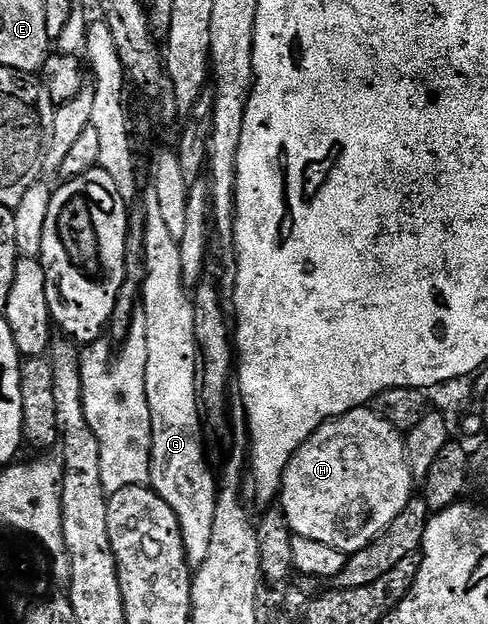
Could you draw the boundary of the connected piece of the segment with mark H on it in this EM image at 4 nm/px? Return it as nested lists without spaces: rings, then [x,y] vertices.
[[[360,408],[351,410],[348,414],[342,414],[339,418],[332,418],[321,428],[317,428],[317,432],[313,432],[313,436],[309,436],[309,440],[305,440],[305,444],[301,444],[301,448],[297,448],[297,452],[289,460],[283,473],[281,509],[294,537],[308,538],[309,540],[317,540],[321,544],[329,544],[329,548],[337,548],[350,556],[368,546],[379,534],[383,534],[389,528],[389,524],[393,524],[393,520],[397,516],[401,516],[401,512],[411,503],[413,497],[411,485],[413,485],[413,479],[407,463],[407,443],[404,435],[395,430],[393,424],[389,424],[389,420],[385,420],[375,409]]]

